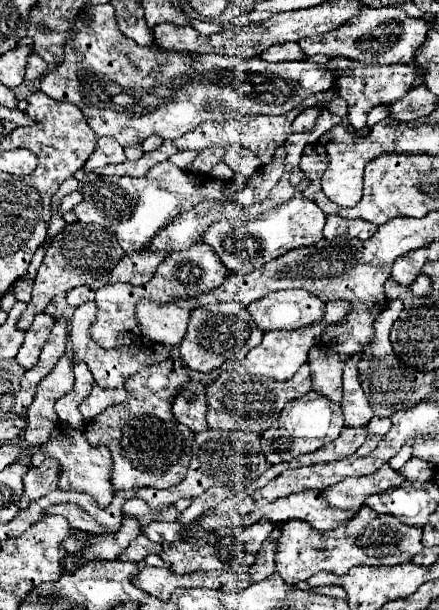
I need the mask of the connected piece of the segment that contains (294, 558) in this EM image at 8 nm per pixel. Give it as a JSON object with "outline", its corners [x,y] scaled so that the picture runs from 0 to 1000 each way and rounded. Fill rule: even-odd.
{"outline":[[[825,830],[788,859],[765,869],[724,872],[688,852],[656,852],[633,882],[629,938],[656,957],[702,951],[711,941],[743,934],[765,944],[793,941],[802,928],[897,928],[934,921],[961,902],[961,866],[925,862],[888,843],[861,843],[843,830]]]}

